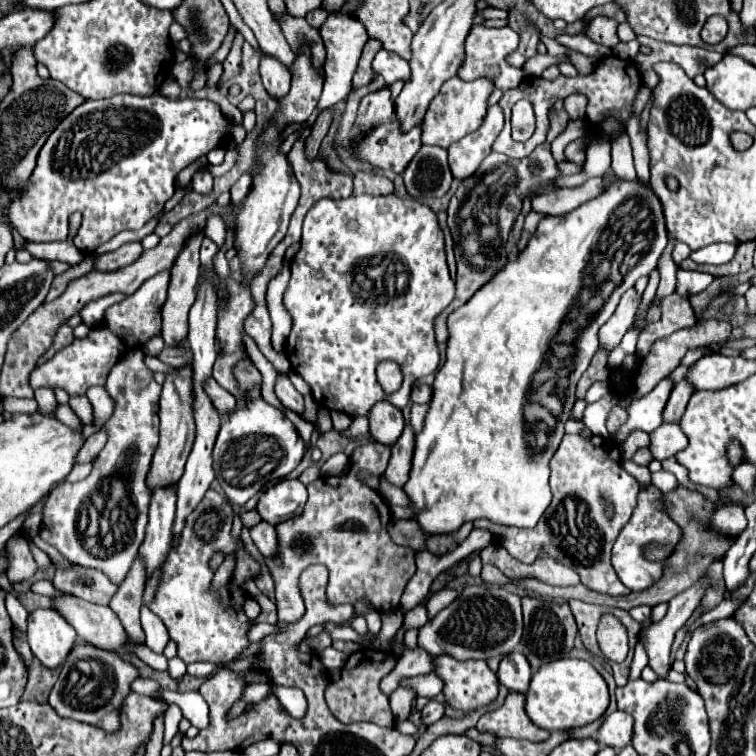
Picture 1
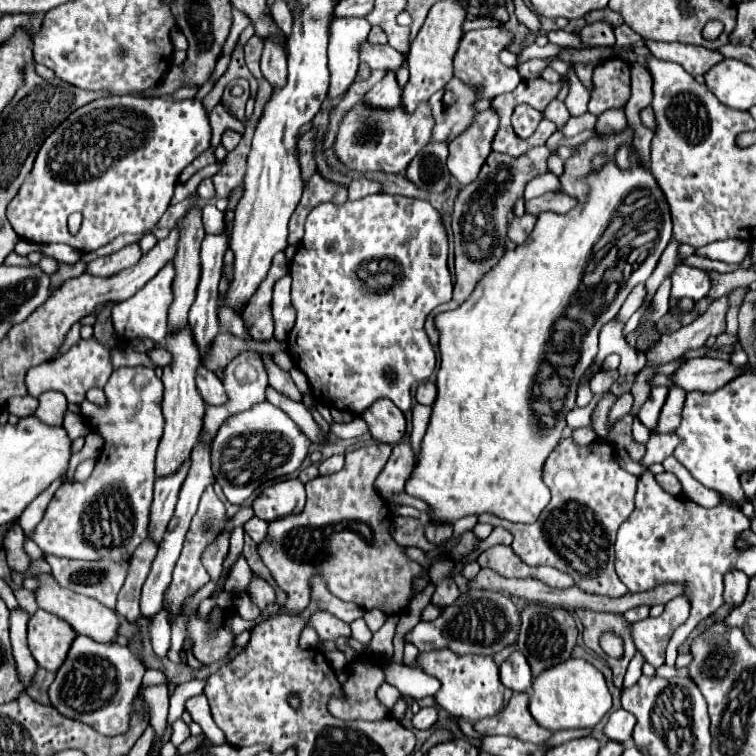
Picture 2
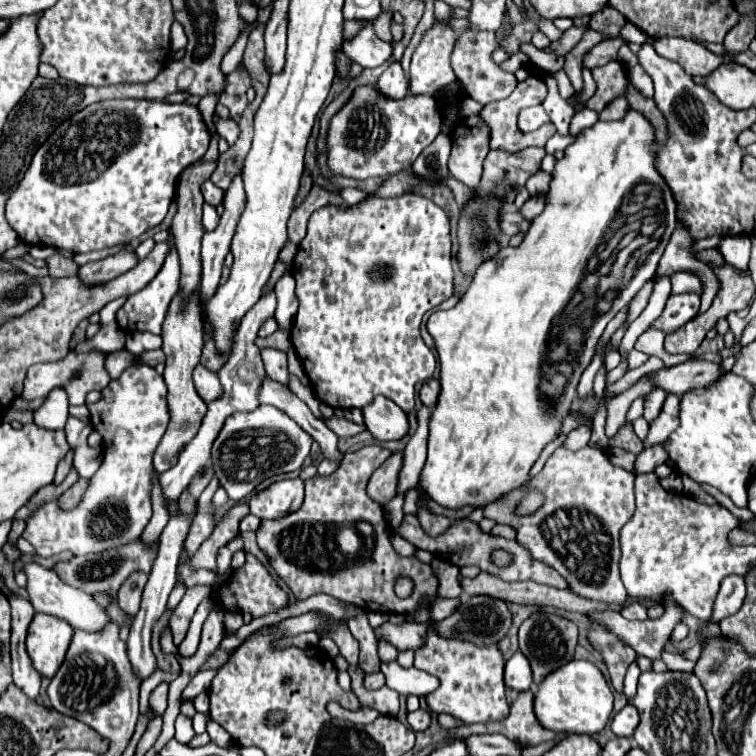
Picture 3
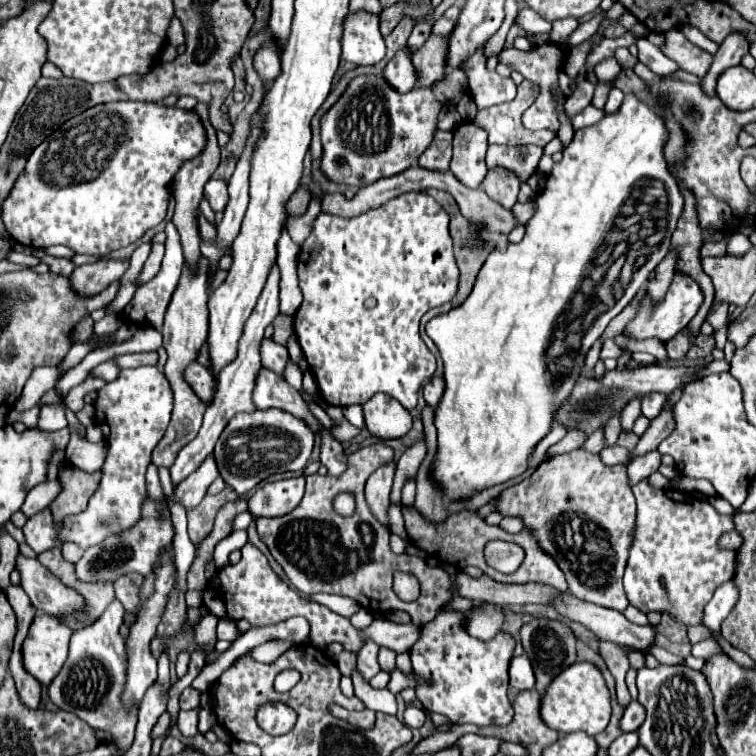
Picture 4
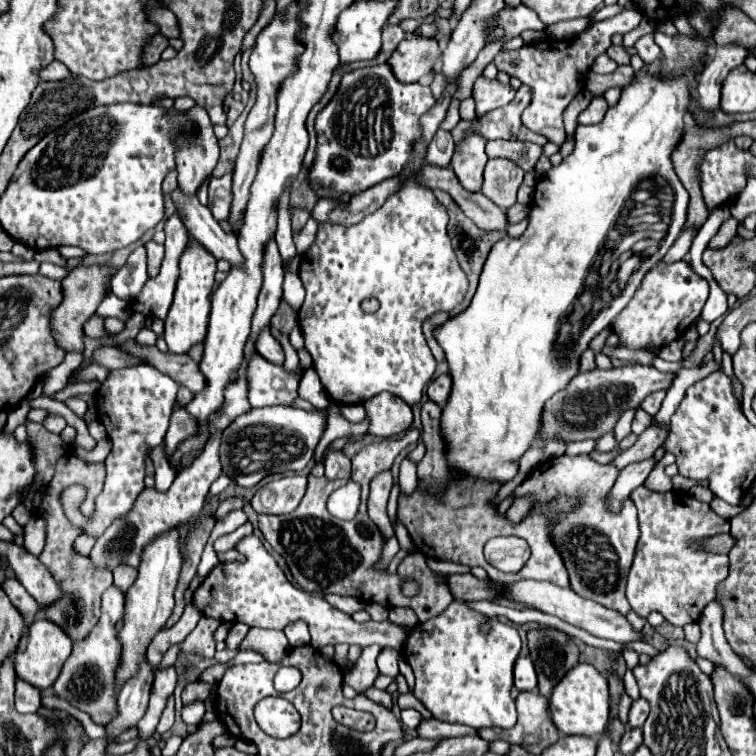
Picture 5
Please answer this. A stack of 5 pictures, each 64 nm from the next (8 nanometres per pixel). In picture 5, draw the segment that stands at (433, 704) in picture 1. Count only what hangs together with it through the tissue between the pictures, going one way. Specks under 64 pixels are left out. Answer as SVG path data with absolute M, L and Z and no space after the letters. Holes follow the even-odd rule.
M412 708L402 710L402 724L404 724L406 728L418 728L420 720L422 720L422 716L420 716L418 710L412 710Z

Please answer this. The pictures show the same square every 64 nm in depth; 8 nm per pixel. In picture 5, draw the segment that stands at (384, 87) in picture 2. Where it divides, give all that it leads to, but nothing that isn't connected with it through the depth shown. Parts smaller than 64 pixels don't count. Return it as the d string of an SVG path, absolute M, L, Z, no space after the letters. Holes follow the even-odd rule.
M412 34L398 44L388 64L398 82L412 84L432 72L438 54L440 54L440 48L434 38Z

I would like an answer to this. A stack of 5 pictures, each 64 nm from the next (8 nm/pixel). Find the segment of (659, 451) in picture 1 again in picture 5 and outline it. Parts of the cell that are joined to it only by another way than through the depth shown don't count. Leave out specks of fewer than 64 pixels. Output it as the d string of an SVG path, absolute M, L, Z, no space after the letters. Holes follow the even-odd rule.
M652 456L648 460L634 462L634 464L628 464L626 468L622 468L622 472L620 472L610 496L608 496L608 506L612 510L620 510L620 504L624 502L624 498L628 498L634 488L644 484L644 480L654 470L654 466L656 466L656 458Z

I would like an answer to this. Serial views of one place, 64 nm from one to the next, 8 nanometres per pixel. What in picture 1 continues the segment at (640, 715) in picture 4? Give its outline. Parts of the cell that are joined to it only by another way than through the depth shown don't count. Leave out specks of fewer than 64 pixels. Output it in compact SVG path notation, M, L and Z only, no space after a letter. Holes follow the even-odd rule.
M620 710L612 712L610 716L606 716L604 724L600 726L600 730L596 734L598 744L610 746L614 750L628 746L632 740L632 724L634 724L634 720L626 712L620 712Z

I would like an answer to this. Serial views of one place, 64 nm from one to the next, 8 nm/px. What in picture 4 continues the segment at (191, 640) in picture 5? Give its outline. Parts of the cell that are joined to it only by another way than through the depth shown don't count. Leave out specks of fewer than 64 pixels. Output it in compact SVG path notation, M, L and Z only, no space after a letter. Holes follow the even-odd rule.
M208 614L202 618L202 622L198 624L196 632L194 632L194 642L200 646L200 644L206 644L206 642L212 642L216 640L216 624L218 624L218 618Z

